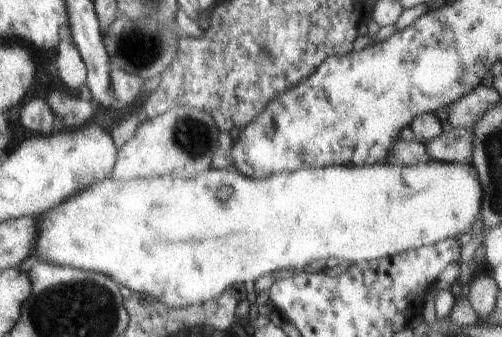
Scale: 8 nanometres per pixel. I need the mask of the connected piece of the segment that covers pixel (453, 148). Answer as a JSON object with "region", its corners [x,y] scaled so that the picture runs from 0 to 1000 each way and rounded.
{"region":[[[902,377],[894,398],[855,415],[845,427],[855,469],[894,487],[940,487],[946,392],[936,380]]]}

